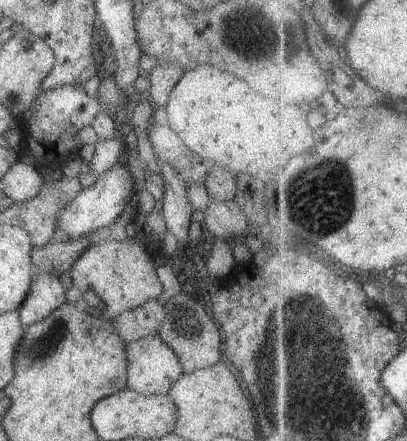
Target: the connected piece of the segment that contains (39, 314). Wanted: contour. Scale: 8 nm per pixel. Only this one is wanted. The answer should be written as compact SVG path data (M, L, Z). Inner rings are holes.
M31 267L31 271L33 272L29 292L16 310L24 327L44 319L66 301L64 298L66 289L60 283L58 276L40 274L33 267Z

